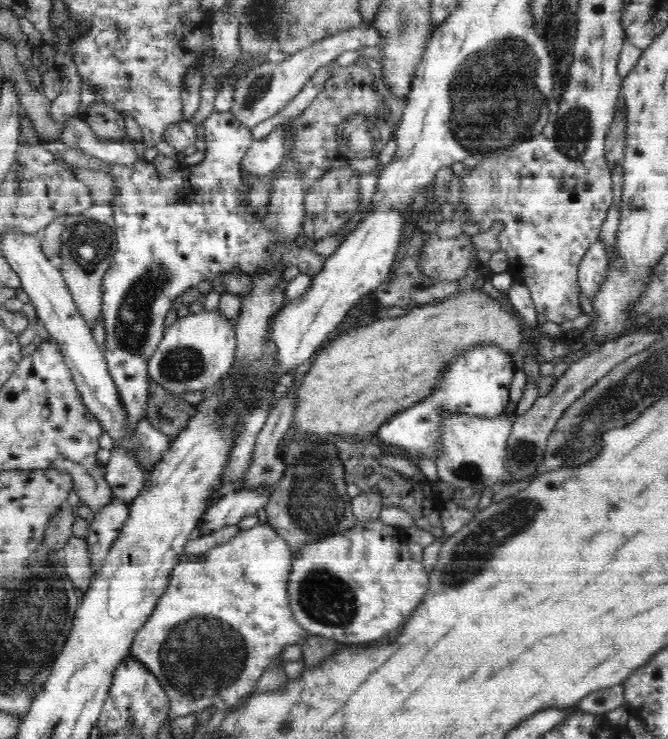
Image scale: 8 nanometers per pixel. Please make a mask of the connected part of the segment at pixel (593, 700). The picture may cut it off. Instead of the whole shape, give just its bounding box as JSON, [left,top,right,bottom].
[576,683,625,716]

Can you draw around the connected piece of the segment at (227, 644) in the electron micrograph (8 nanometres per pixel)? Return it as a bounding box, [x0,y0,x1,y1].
[130,522,310,718]

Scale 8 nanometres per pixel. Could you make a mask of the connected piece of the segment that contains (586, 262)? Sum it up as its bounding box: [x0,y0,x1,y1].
[577,238,607,302]

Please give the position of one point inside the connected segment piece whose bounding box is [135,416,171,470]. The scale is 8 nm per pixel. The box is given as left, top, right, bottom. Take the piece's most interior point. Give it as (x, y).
(154, 443)

